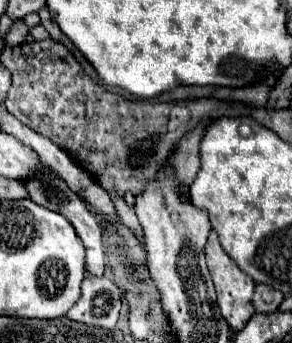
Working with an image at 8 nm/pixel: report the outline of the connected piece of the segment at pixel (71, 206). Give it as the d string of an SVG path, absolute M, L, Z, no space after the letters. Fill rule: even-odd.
M44 168L44 170L38 170L36 174L32 174L32 176L28 176L28 178L24 178L24 182L20 180L20 184L26 188L28 198L30 198L32 202L36 202L36 204L40 204L40 206L44 206L44 208L48 208L48 210L52 210L52 212L58 212L58 214L62 214L64 218L68 218L68 220L72 222L72 226L76 228L80 240L82 240L84 246L86 246L86 268L88 268L88 272L90 272L92 276L102 276L102 274L104 274L104 262L106 262L104 252L102 252L102 240L100 240L102 230L100 230L100 224L96 222L94 214L92 214L92 212L86 208L86 204L82 202L82 198L80 198L80 196L76 198L76 194L68 188L68 184L66 184L60 176L52 174L52 172L46 170L46 168Z

